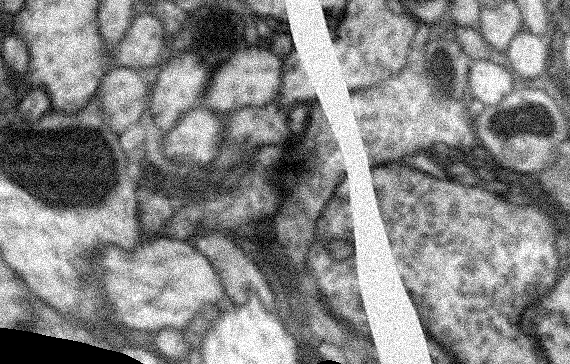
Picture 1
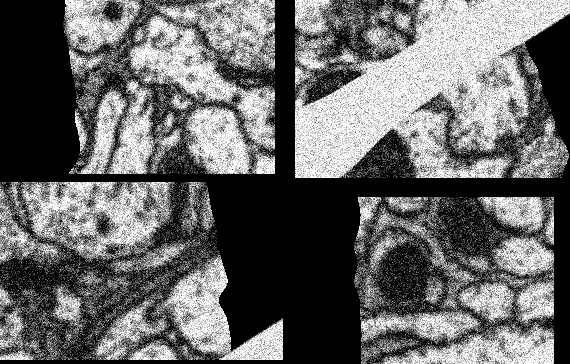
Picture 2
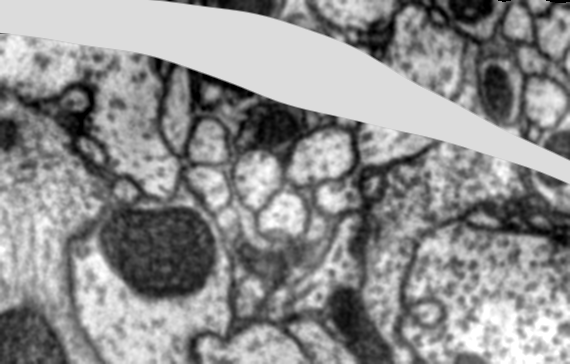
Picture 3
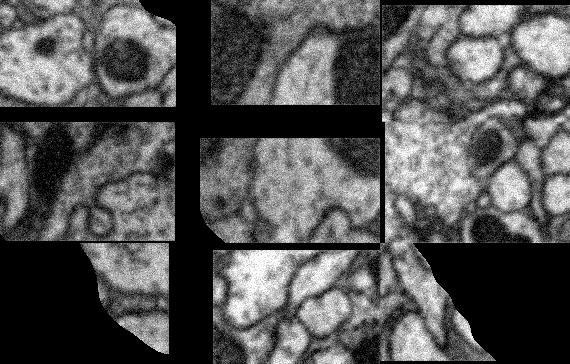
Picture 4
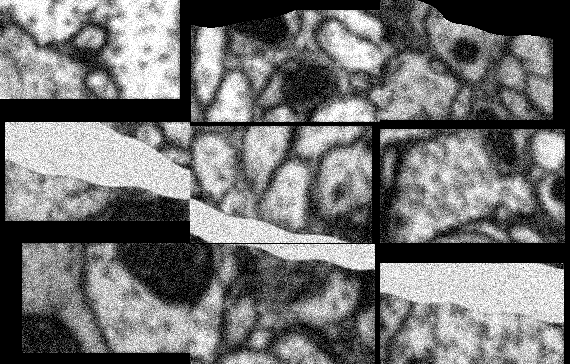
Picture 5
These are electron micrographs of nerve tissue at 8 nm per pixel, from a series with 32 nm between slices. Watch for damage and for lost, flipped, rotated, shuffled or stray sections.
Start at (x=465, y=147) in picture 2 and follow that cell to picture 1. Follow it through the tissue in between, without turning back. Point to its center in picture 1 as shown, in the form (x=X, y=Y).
(x=166, y=282)

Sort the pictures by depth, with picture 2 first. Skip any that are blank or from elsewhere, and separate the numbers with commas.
2, 5, 1, 3, 4

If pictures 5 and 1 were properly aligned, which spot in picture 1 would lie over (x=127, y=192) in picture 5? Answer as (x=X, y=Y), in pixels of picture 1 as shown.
(x=20, y=117)

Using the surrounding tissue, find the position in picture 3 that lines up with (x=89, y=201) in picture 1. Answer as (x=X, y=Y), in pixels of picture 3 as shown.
(x=183, y=283)

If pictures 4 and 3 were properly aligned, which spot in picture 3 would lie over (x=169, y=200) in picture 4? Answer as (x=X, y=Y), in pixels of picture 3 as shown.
(x=460, y=238)

